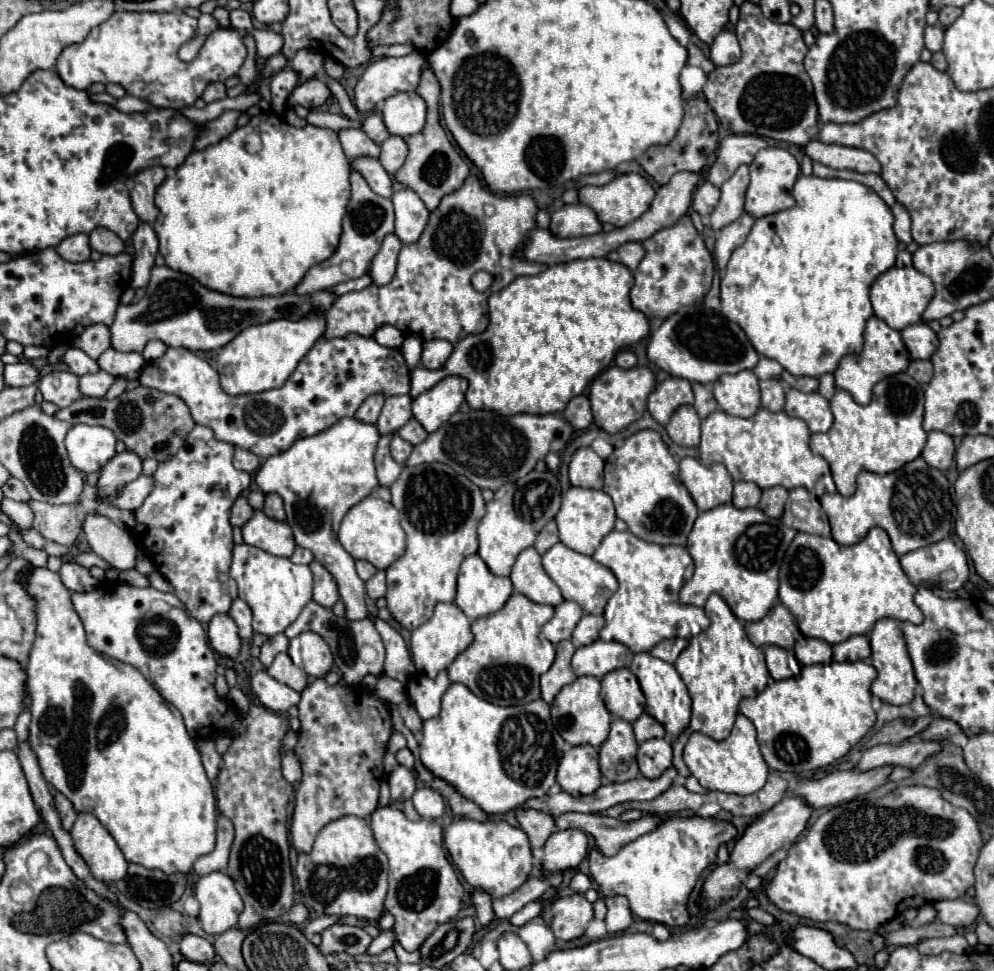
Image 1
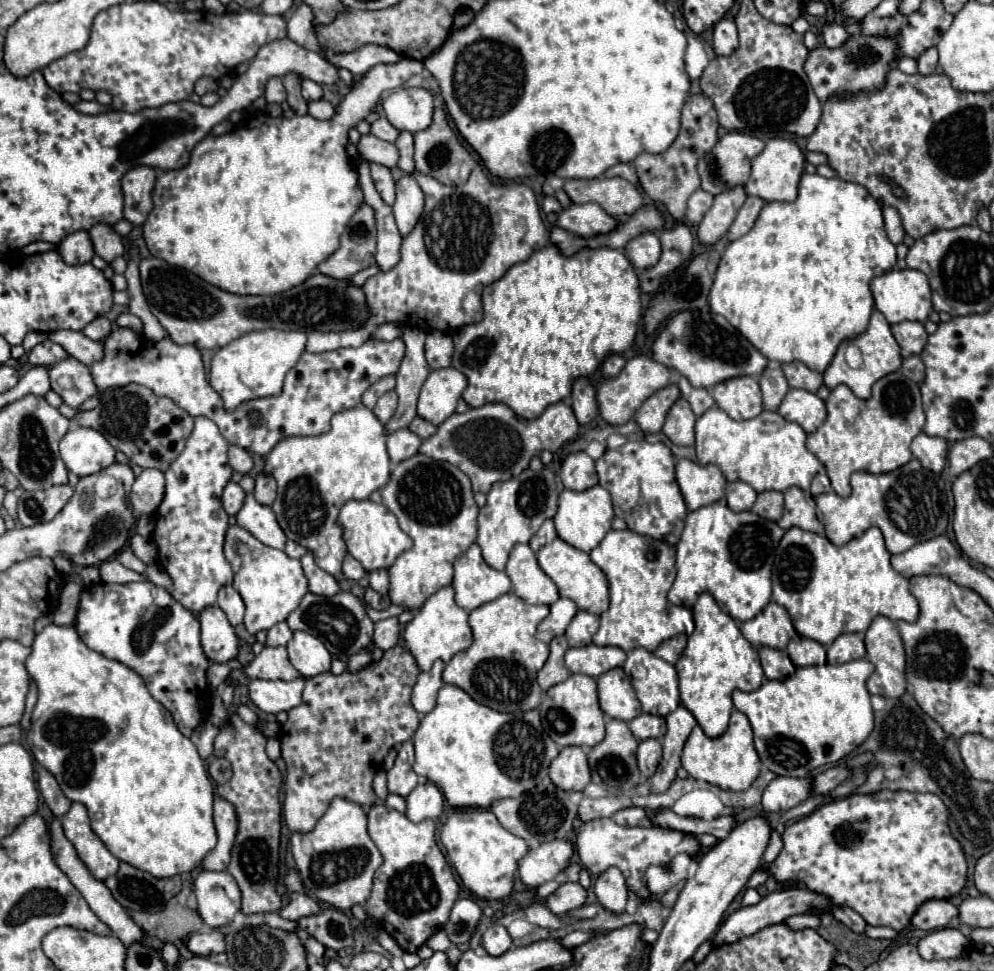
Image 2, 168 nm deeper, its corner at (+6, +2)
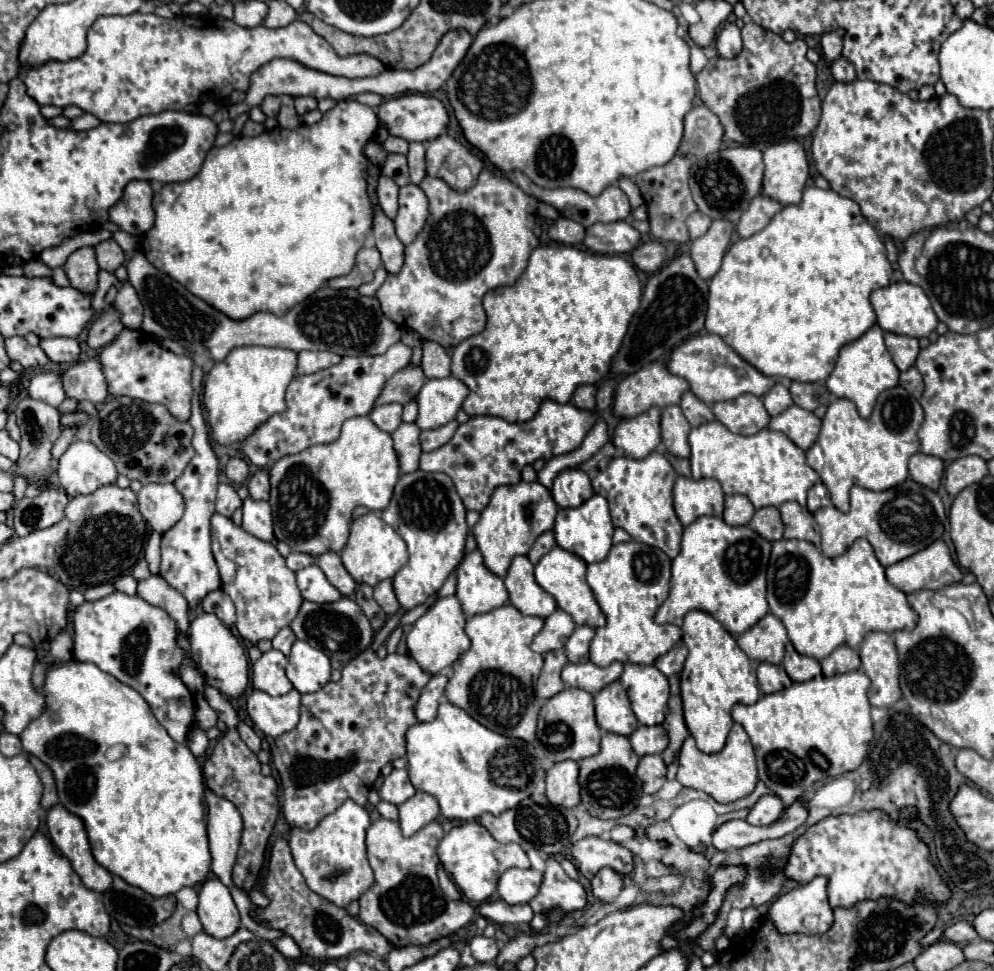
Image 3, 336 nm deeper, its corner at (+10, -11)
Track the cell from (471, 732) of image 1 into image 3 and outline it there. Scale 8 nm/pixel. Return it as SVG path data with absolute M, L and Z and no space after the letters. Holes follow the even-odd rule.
M447 700L439 704L433 722L409 728L407 760L411 784L435 796L441 814L449 820L477 820L485 812L497 816L529 798L545 778L545 768L533 742L497 734Z

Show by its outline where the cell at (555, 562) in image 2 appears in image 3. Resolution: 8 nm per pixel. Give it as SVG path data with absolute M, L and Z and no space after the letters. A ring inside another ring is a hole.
M555 546L551 552L547 552L537 564L535 564L535 580L537 584L549 592L555 600L557 600L557 606L561 610L565 610L567 614L571 614L571 618L575 620L575 624L587 624L591 628L597 628L597 620L601 616L601 608L593 596L593 590L589 588L587 580L585 580L585 568L587 564L577 558L575 554Z

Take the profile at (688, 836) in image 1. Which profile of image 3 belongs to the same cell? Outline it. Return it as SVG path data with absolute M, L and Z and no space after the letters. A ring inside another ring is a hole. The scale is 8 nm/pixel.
M587 836L575 842L571 848L571 856L577 870L587 880L593 880L593 876L605 866L623 876L635 868L635 858L629 848L597 836Z

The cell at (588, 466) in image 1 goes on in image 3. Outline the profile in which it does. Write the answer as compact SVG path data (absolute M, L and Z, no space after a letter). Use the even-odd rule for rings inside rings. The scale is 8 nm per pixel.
M569 468L557 474L551 494L561 508L575 508L589 500L589 496L593 496L593 488L587 472L583 472L581 468Z

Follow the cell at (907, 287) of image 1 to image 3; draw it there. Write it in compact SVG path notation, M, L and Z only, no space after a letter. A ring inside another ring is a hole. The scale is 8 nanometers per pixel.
M893 282L885 288L871 292L871 304L873 304L875 314L877 314L877 324L881 326L883 332L921 338L921 336L929 336L939 322L923 288L909 284L909 282Z

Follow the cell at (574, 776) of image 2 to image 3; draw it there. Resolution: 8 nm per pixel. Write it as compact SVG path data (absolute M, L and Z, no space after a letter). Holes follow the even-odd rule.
M573 760L557 762L547 772L547 798L551 804L573 808L581 802L579 796L579 764Z

